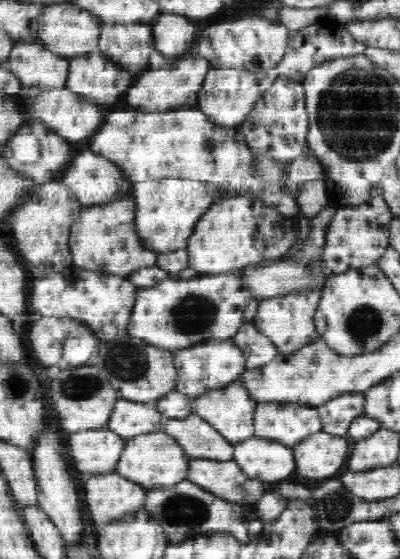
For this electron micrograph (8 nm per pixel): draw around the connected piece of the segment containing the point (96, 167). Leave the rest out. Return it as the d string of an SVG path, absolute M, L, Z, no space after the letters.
M84 150L72 160L62 181L69 187L70 195L78 200L83 208L125 200L132 188L132 183L127 180L122 170L110 162L105 155L96 154L92 150Z

